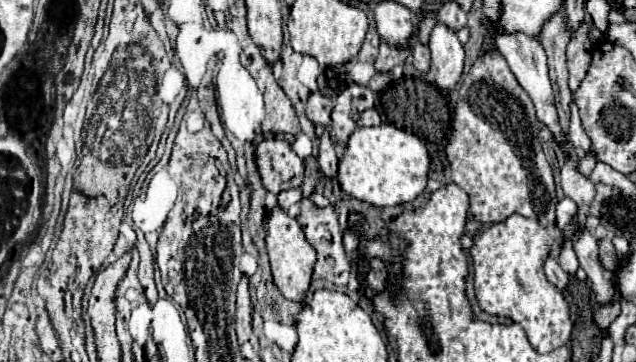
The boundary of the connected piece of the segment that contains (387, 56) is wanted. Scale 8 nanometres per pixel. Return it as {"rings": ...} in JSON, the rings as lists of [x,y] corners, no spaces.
{"rings":[[[418,27],[414,29],[406,47],[394,47],[394,45],[388,45],[388,43],[380,43],[380,53],[376,57],[376,69],[378,71],[390,71],[394,65],[404,63],[416,41],[418,41]]]}

